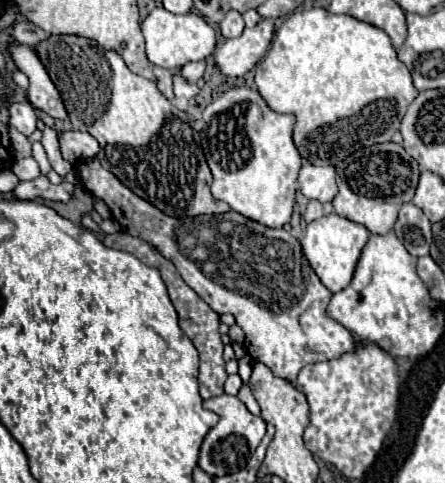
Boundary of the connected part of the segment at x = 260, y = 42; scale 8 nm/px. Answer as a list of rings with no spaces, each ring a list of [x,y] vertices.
[[[265,18],[255,28],[245,28],[241,36],[225,40],[215,50],[215,64],[225,76],[245,76],[267,52],[273,40],[275,24]]]

